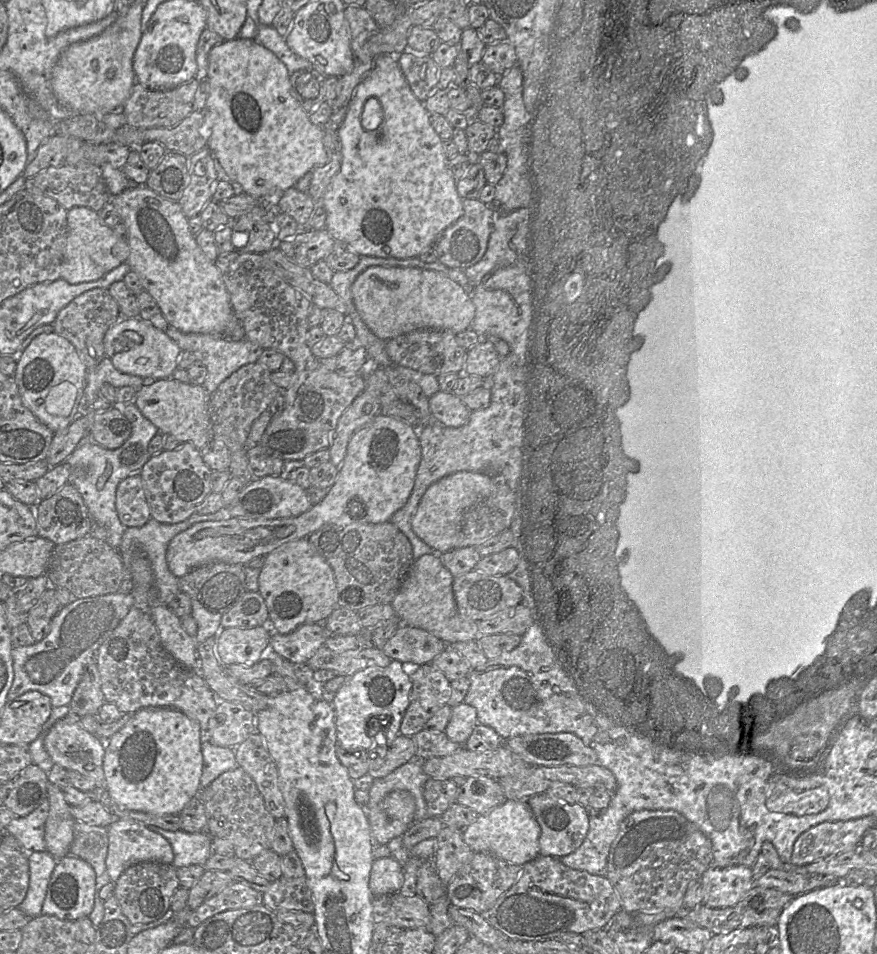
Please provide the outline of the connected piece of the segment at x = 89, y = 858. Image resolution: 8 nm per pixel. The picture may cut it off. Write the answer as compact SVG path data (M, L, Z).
M82 821L74 822L74 840L69 854L88 862L96 874L94 908L89 915L92 924L98 925L99 913L104 911L104 901L99 897L101 888L111 879L106 867L108 854L108 830L106 827L93 826Z

